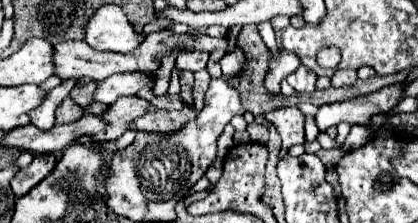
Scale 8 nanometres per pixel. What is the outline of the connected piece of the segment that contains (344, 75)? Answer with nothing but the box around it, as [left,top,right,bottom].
[331,71,359,87]

